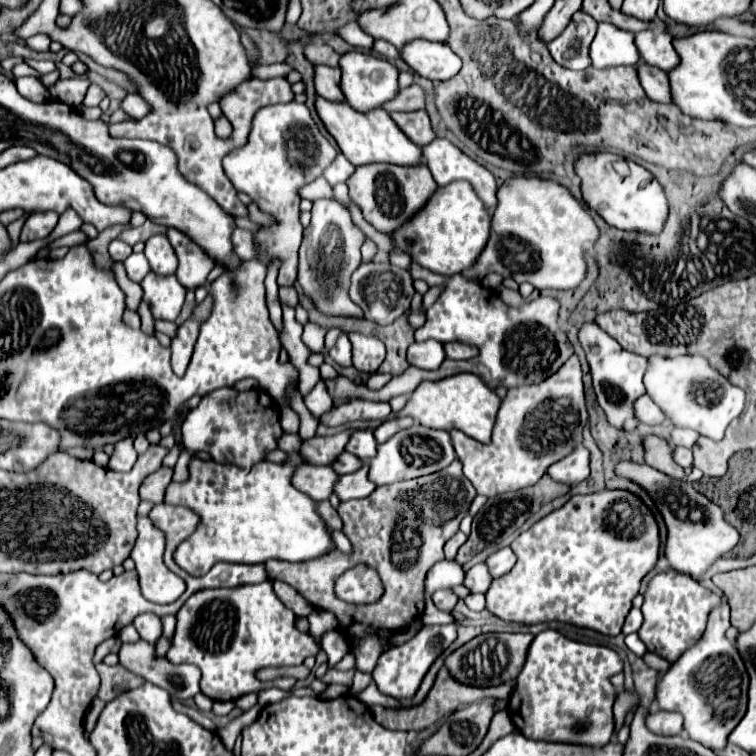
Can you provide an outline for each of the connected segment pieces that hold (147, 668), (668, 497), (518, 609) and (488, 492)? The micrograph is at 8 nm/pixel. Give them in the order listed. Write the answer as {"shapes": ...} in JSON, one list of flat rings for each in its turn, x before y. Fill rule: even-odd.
{"shapes":[[[138,640,138,642,124,642,120,646,120,666,124,666,128,672,142,676,144,680,152,682,158,688,164,688,170,692,172,698,178,700,186,700,186,698,194,698,200,692,200,670,194,664,172,664,166,656,156,656,156,648,154,644,146,642,146,640]],[[620,462,616,466,616,472,620,476,638,482,642,488,650,492,650,496,654,496,654,502,668,526,668,540,664,546,666,558,670,566,676,568,678,572,698,580,712,568,716,560,732,552,734,546,740,542,740,532,724,518,722,508,716,506,712,500,708,500,704,494,696,492,690,486,690,482,674,480,646,464,634,464,634,462]],[[604,488,594,494,572,496,562,508,522,532,510,546,518,562,508,574,492,582,486,592,486,610,506,622,538,624,558,620,616,636,622,632,624,618,632,608,632,598,638,594,642,578,656,566,662,544,654,512,636,494]],[[574,354,554,376,542,384,510,388,498,410,490,444,480,444,460,430,452,430,452,446,464,464,464,476,482,496,498,496,536,484,550,464,568,456,582,442,582,428,588,420,584,404,582,370]]]}

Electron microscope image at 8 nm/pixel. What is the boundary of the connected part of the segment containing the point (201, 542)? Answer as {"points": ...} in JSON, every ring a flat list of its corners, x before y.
{"points":[[290,452,282,464,258,462,250,468,250,472,244,472,234,464,192,460,188,466,190,480,182,484,170,482,164,498,164,502,168,504,188,506,200,514,200,524,196,532,188,540,184,540,174,552,176,564,180,564,180,568,184,568,192,576,204,576,216,562,264,564,270,558,286,560,286,562,306,562,306,560,322,558,328,552,332,552,336,546,328,524,316,512,316,502,292,486,292,476,300,464,304,464,300,452]]}

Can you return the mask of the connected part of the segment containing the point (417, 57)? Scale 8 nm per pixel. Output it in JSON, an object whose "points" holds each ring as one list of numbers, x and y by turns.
{"points":[[412,40,410,44,406,44,406,48,402,48,400,54,416,74,432,82,450,80,462,68,462,60,452,52,448,44]]}

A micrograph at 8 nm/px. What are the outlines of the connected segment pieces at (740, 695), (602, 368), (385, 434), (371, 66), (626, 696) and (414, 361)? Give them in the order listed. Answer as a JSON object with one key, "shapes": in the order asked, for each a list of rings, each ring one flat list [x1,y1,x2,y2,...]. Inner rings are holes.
{"shapes":[[[724,602,710,614,702,638,672,664,656,686,658,708,680,712,684,716,684,732,710,750,726,748,726,738,744,718,748,704,748,674,736,644,726,638,728,628,730,610]],[[584,324,580,328,578,336,580,336,582,348,586,352,588,364,590,364,598,404,604,410,608,422,614,428,624,430,626,422,636,420,636,414,634,414,636,400,646,394,642,378,644,378,644,372,648,368,648,360,644,356,626,352,624,348,620,348,620,344,612,336,608,336,606,332,602,332,602,328,598,328,598,324]],[[402,416,402,418,390,418,390,420,384,420,376,430,374,430,374,438,378,444,386,442,390,436,394,436,396,432,404,430,404,428,410,428,412,426,412,418,410,416]],[[356,50,342,54,340,68,342,68,342,92,346,96,346,102,358,112,370,112,370,110,382,108,384,102,390,102,398,96,398,90,400,90,398,70,390,62,376,58,374,54,364,54]],[[624,690,616,702,614,702,614,720,616,720,616,732,620,732,620,728,624,726,624,718,626,714,640,704,640,694,636,690]],[[426,340,422,344,414,342,408,348,408,362,416,368,422,370,438,370,442,366,442,362,446,360,446,352,444,346,436,340]]]}

